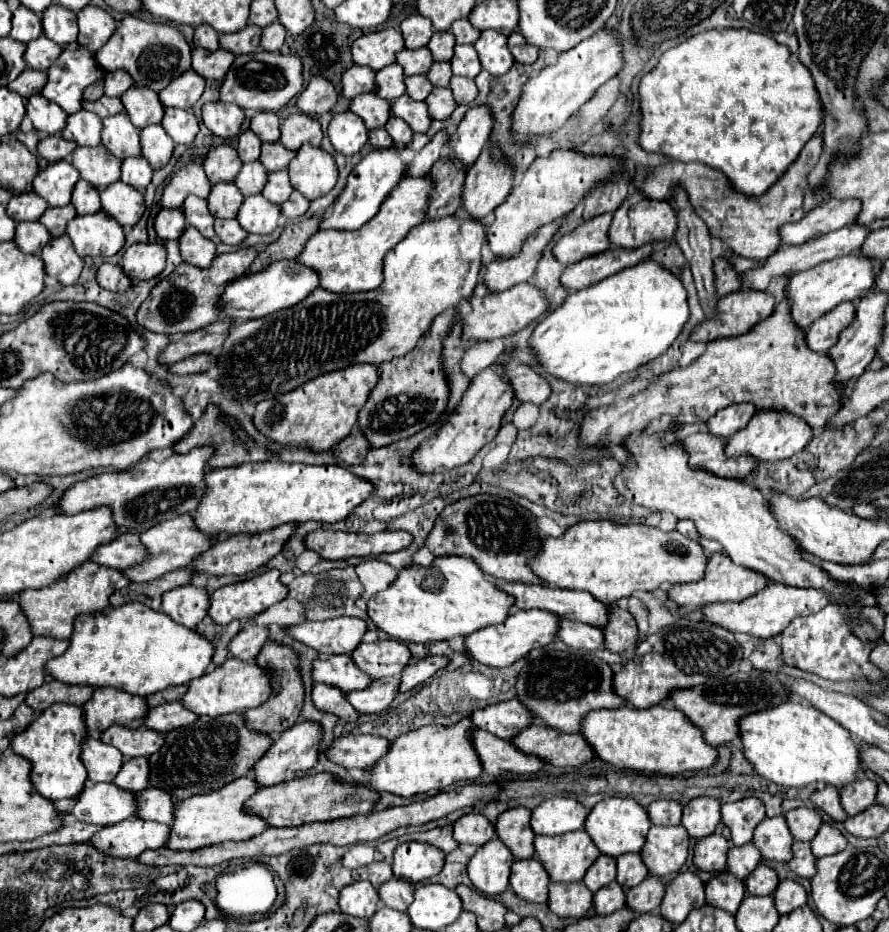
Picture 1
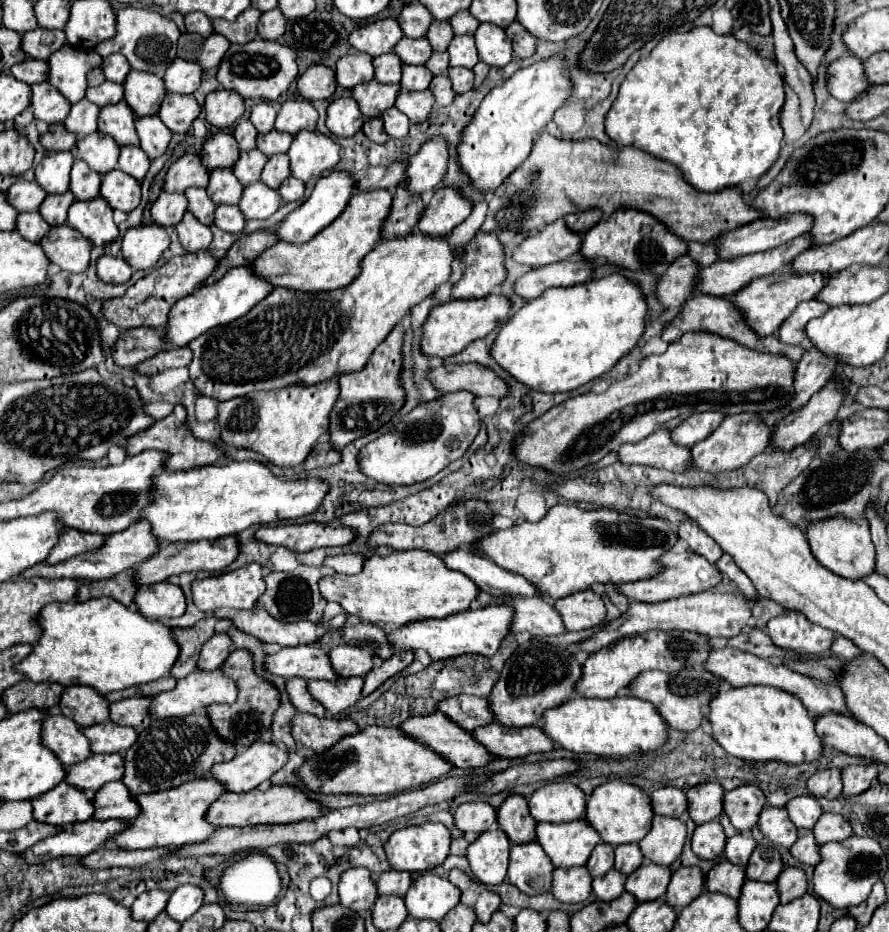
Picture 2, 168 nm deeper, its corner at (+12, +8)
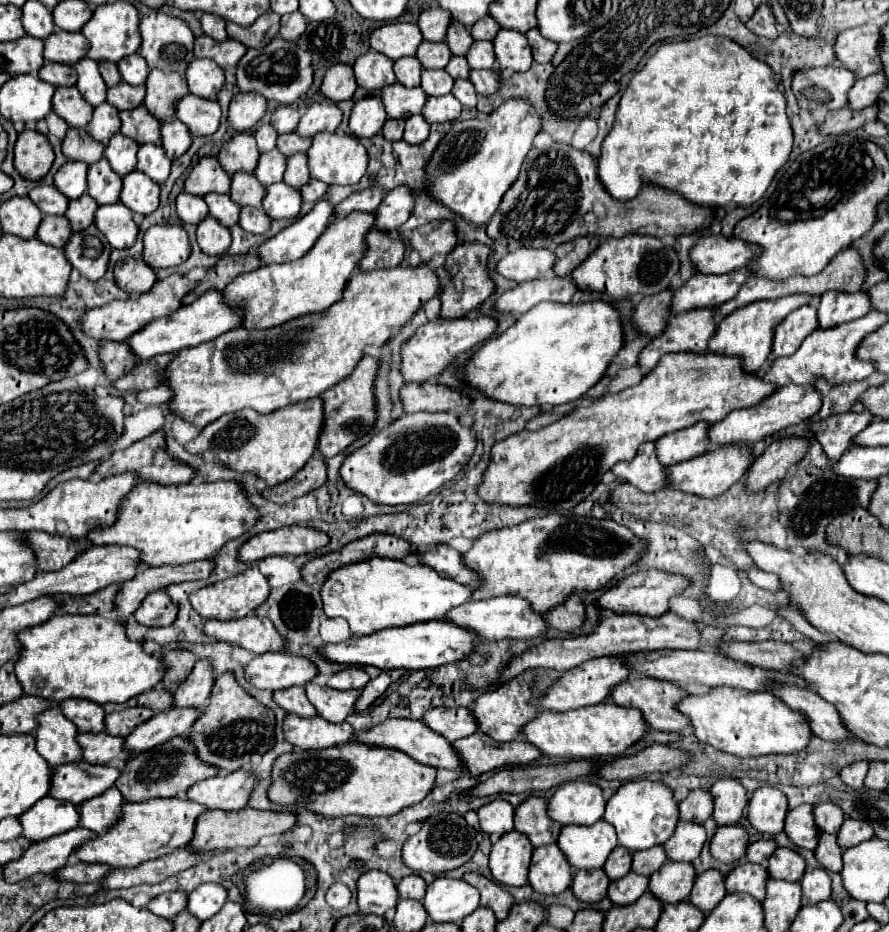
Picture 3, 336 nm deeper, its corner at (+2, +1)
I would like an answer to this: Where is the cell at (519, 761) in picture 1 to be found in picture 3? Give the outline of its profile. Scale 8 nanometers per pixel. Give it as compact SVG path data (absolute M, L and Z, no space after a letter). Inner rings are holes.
M388 718L376 726L372 726L370 730L364 732L356 732L354 740L364 742L366 746L384 746L384 748L394 748L400 752L406 752L410 758L414 758L416 762L422 762L426 766L432 768L450 768L450 770L458 770L458 758L454 758L454 750L450 750L450 742L446 742L442 736L434 734L428 726L424 726L420 720L404 720L404 718Z

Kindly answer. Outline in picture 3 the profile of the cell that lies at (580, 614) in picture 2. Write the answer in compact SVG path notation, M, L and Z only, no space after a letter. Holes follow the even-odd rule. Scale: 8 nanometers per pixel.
M570 594L558 606L542 612L540 616L546 618L550 628L556 628L562 632L574 632L584 622L584 604L578 594Z

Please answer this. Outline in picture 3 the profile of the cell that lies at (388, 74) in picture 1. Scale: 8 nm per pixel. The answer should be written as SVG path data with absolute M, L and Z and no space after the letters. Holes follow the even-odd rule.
M408 56L408 58L400 58L394 62L394 72L400 84L414 88L420 86L420 74L422 74L422 64L416 56Z

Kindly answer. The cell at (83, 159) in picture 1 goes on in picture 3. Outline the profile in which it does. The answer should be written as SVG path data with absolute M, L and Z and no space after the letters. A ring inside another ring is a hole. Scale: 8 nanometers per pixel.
M114 134L114 138L106 146L106 158L108 158L110 166L114 166L114 170L120 176L126 176L136 168L138 148L140 148L140 144L134 142L132 138L126 138L122 134Z

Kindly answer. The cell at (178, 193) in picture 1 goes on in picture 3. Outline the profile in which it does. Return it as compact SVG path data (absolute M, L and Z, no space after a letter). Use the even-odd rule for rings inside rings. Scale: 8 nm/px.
M204 156L190 172L186 178L184 190L190 194L206 196L210 192L230 192L230 182L232 178L222 170L220 162L216 156Z

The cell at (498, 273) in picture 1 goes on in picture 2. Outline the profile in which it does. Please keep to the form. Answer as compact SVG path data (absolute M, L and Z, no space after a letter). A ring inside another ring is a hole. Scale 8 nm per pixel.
M476 233L476 237L464 247L462 259L466 271L454 285L452 297L486 297L494 287L502 285L508 275L504 267L504 245L496 233Z

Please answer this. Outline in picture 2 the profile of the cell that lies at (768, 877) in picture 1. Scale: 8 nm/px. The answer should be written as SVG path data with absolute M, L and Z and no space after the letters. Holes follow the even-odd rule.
M772 845L756 847L748 861L748 867L746 867L746 879L770 883L770 881L776 881L782 867L784 867L784 863L782 863L776 847L772 847Z

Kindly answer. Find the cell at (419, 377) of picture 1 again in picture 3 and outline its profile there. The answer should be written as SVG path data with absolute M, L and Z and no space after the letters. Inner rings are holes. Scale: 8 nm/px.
M362 358L348 378L344 378L342 382L334 384L332 388L320 394L324 402L324 426L318 436L318 450L324 458L332 458L334 454L350 446L356 438L372 430L376 422L376 410L374 410L376 404L374 404L374 394L372 394L376 366L378 362L374 358Z

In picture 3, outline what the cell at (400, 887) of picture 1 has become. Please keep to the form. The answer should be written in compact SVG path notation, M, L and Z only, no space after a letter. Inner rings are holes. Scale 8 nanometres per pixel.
M410 874L398 882L398 892L400 892L400 898L422 900L426 894L426 882L420 874Z

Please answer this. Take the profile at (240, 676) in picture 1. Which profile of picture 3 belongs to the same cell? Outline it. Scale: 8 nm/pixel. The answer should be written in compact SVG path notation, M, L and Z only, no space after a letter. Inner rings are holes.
M170 708L160 714L154 714L150 720L142 722L138 730L124 738L124 750L128 752L128 758L136 758L138 754L148 752L154 746L172 740L174 736L188 734L196 718L198 712L190 708Z

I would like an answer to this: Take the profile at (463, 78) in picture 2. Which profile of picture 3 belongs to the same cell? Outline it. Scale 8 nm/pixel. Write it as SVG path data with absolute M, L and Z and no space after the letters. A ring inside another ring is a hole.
M490 68L490 70L472 70L470 80L474 82L480 96L492 96L492 94L498 92L500 72L494 70L494 68Z

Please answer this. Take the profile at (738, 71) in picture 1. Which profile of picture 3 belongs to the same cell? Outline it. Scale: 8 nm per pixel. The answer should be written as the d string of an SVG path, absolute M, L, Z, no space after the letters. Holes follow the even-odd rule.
M716 36L692 37L690 40L662 44L656 50L656 54L652 54L648 58L646 66L630 78L630 82L620 98L618 110L616 110L616 122L614 122L610 134L602 142L602 152L598 158L598 180L602 182L606 192L614 200L620 200L620 202L632 200L634 196L638 196L642 186L654 184L654 186L660 186L660 188L680 194L684 200L688 200L696 206L726 208L726 206L736 204L740 208L748 208L750 204L754 204L756 200L760 200L764 196L774 174L786 164L790 150L792 150L792 128L790 128L790 120L786 116L786 98L778 90L778 84L772 80L772 68L766 62L750 56L750 52L744 46L736 44L734 40L716 38Z

